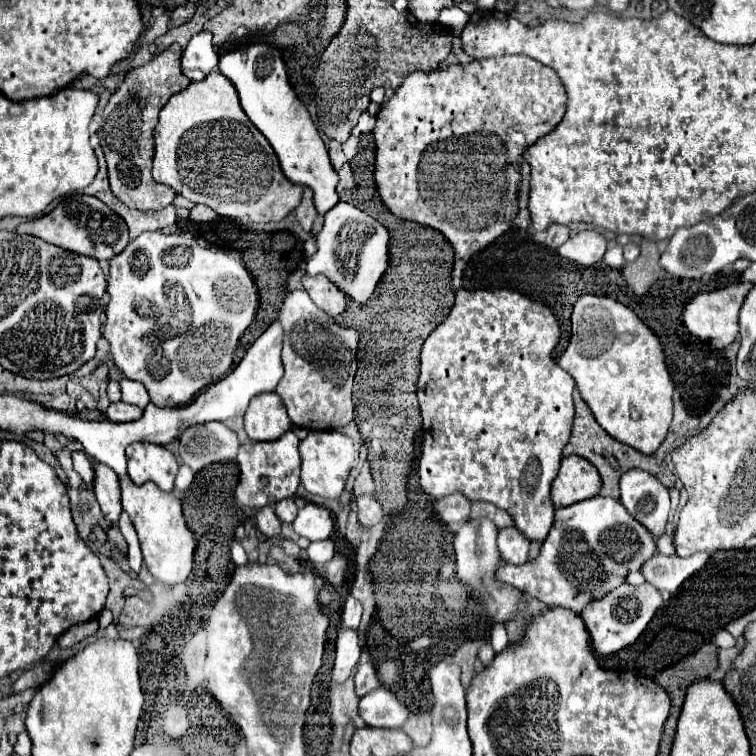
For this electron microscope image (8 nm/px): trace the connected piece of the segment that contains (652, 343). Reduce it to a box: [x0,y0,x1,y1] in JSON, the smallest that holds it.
[556,296,674,454]

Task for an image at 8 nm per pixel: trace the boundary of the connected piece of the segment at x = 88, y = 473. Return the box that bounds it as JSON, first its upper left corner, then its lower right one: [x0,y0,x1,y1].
[72,452,94,484]

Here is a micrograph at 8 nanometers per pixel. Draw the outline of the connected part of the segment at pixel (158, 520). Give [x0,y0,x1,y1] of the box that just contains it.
[118,474,196,584]

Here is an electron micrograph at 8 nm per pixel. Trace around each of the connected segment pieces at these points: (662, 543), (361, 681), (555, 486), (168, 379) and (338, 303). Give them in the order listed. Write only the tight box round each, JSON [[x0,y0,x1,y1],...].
[[656,534,675,555],[354,662,380,698],[550,456,602,508],[102,232,258,406],[302,274,346,318]]

